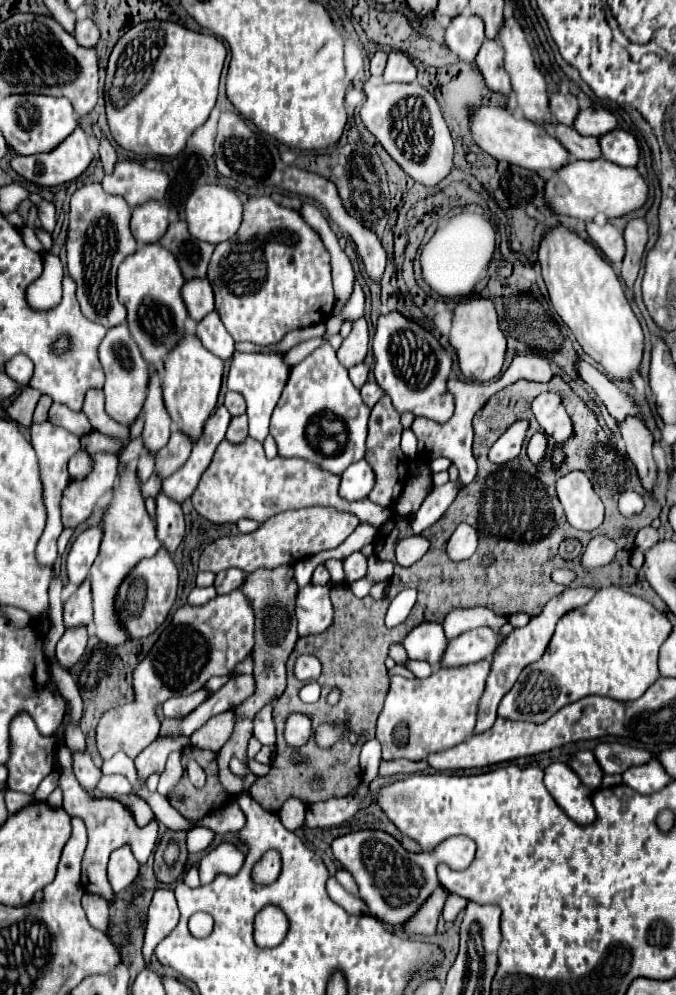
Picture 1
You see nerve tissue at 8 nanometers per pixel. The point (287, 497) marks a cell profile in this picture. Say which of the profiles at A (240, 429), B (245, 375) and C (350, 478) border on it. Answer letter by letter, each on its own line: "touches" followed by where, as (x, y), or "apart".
A: touches (235, 444)
B: touches (255, 439)
C: touches (344, 498)

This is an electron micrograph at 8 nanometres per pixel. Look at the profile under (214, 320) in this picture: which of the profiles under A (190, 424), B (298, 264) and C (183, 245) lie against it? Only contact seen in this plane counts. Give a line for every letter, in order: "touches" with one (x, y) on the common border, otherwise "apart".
A: touches (208, 350)
B: touches (224, 325)
C: apart

